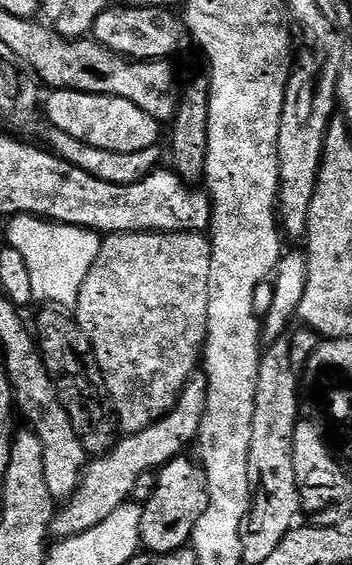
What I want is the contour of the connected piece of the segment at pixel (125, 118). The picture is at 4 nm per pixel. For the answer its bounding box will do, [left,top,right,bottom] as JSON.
[43,90,158,154]

